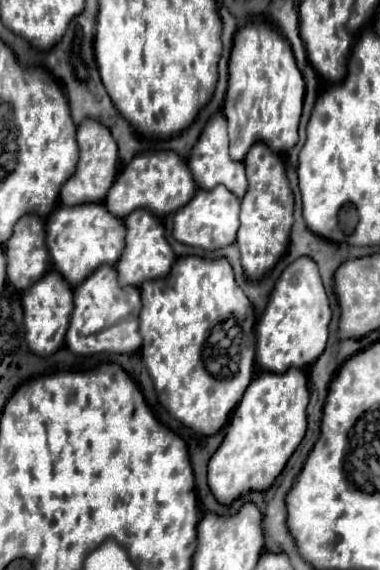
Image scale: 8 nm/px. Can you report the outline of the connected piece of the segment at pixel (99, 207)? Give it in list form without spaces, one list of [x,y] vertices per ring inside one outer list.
[[[87,203],[77,207],[57,207],[45,221],[45,245],[51,255],[53,269],[75,289],[99,265],[115,265],[125,245],[125,225],[113,217],[103,203]]]

